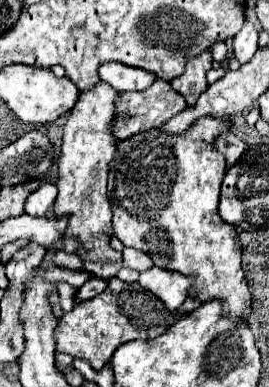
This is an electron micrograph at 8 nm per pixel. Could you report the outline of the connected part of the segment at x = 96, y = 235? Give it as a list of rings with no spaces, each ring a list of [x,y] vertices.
[[[97,83],[93,89],[79,95],[77,105],[73,107],[63,133],[61,157],[57,161],[57,189],[59,195],[53,203],[55,217],[67,217],[63,251],[75,253],[83,261],[83,271],[91,277],[103,281],[113,279],[123,267],[123,257],[115,251],[109,241],[113,237],[111,229],[111,205],[107,199],[107,165],[115,155],[117,139],[111,135],[109,127],[115,119],[115,89],[109,85]]]

